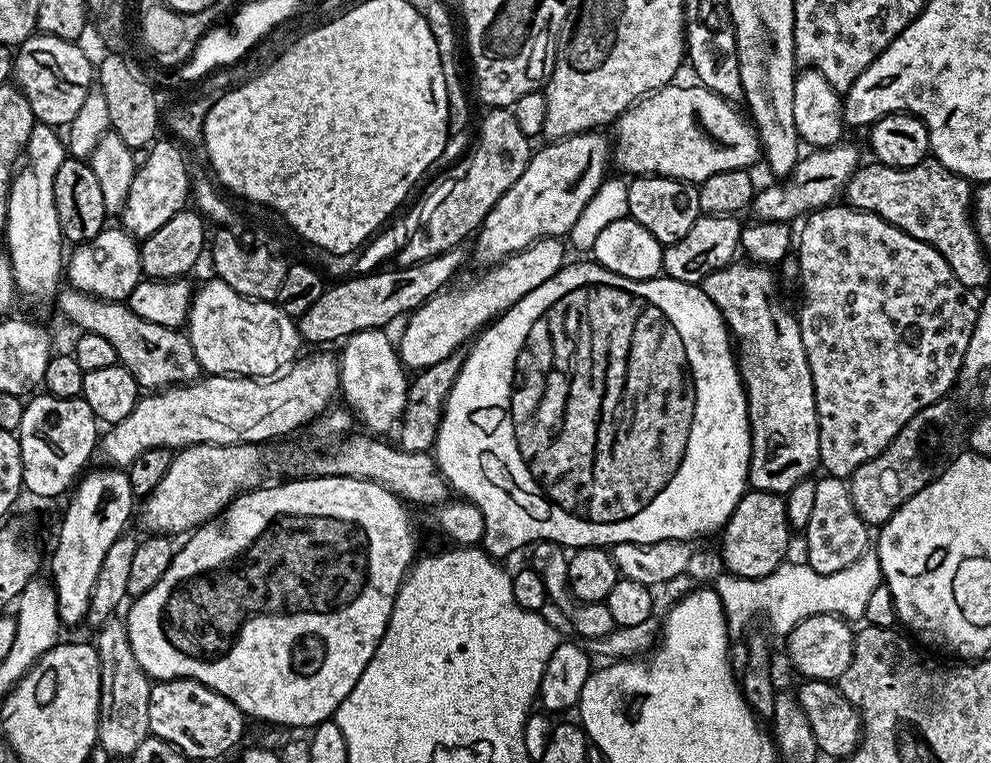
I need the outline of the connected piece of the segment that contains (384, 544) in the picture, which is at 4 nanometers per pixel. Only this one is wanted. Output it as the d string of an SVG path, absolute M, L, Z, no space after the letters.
M311 474L305 475L305 480L288 480L285 484L276 484L273 488L261 486L251 490L245 490L228 505L224 511L219 512L213 520L207 520L205 524L201 524L187 537L188 540L184 545L177 547L172 554L172 561L166 570L166 574L162 574L162 578L158 578L155 586L150 586L150 590L146 590L146 594L135 597L131 601L132 609L126 615L126 623L128 633L130 634L130 650L134 650L134 658L138 658L138 666L142 666L142 670L153 681L157 680L197 680L206 686L210 686L210 690L214 690L218 694L222 694L226 698L230 698L230 702L234 702L234 706L238 706L238 710L244 712L245 717L256 720L265 720L268 724L285 724L288 728L305 728L311 729L317 724L321 724L324 720L335 717L336 707L339 706L346 698L346 694L350 694L350 690L358 682L358 678L362 674L362 670L366 670L366 666L370 662L370 658L374 654L374 650L378 646L378 642L382 638L382 634L388 625L388 619L392 613L392 607L396 601L396 595L400 589L400 583L403 582L408 574L408 569L412 567L417 559L416 553L416 536L412 533L412 524L408 521L409 509L406 507L405 501L401 500L390 490L386 490L382 486L378 486L373 480L359 480L358 478L346 478L345 476L330 476L321 478Z

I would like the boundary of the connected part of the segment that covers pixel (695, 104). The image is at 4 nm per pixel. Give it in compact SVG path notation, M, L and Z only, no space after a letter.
M680 82L667 84L657 92L650 92L637 104L627 108L615 121L616 140L614 136L614 164L629 177L637 176L669 176L685 182L703 182L714 174L722 174L726 170L742 168L751 169L755 160L762 156L760 137L756 129L746 119L743 111L736 112L735 103L724 100L709 88L695 86L683 88Z

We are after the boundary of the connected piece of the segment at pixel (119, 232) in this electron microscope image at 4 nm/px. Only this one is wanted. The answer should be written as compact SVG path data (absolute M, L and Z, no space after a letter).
M105 226L97 236L71 249L66 260L66 280L75 291L85 292L87 296L124 302L142 278L140 244L123 226L115 227Z

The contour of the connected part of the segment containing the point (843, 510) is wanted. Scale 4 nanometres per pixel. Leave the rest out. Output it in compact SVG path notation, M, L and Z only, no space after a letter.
M824 474L821 477L816 480L814 510L810 514L810 522L802 530L802 536L808 547L806 563L818 570L818 574L834 574L838 570L846 570L850 562L858 562L860 555L869 551L870 528L860 517L858 510L854 510L847 483L839 476Z

